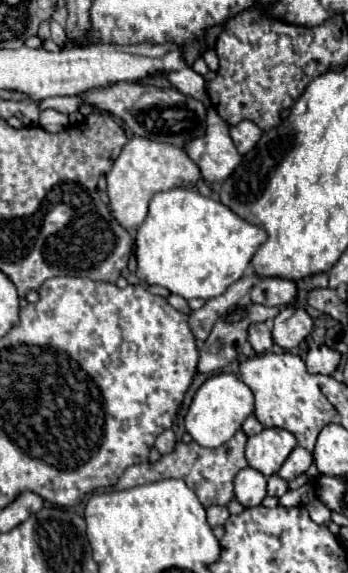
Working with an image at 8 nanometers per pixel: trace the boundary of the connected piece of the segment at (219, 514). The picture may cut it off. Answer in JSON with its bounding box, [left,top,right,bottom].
[207,506,229,528]

